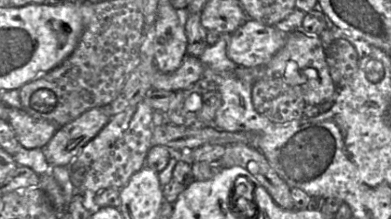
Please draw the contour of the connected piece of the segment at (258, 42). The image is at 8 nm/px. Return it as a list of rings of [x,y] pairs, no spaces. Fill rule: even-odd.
[[[247,19],[231,34],[226,54],[238,66],[257,67],[269,63],[285,42],[285,33]]]

